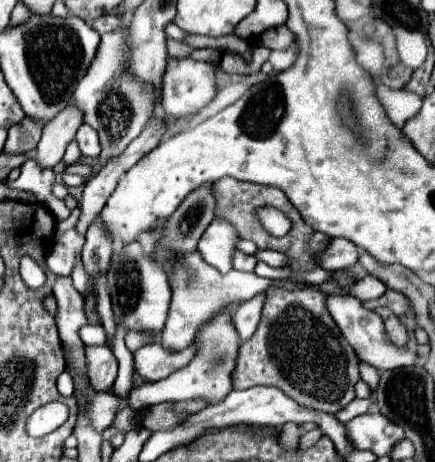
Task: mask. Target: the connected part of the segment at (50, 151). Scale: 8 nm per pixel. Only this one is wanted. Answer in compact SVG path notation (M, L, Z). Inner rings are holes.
M67 106L61 114L49 120L37 144L37 164L41 168L53 168L57 162L61 162L63 152L67 144L75 138L79 126L81 126L81 112L73 106Z

